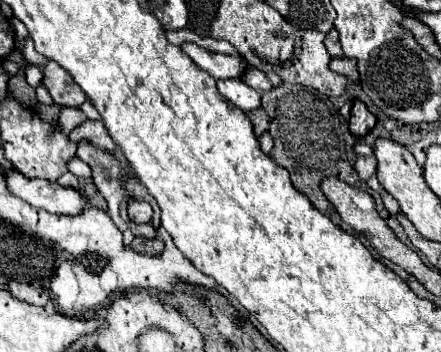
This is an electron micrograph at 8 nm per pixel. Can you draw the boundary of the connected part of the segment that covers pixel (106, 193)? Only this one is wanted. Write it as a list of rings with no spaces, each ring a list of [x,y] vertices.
[[[78,144],[76,156],[96,168],[94,184],[96,184],[98,192],[106,198],[108,212],[110,212],[114,224],[122,232],[130,230],[134,236],[156,238],[158,232],[152,224],[134,224],[128,216],[122,216],[122,200],[128,200],[128,196],[124,196],[124,192],[120,192],[120,164],[122,162],[118,162],[114,154],[92,148],[92,144]]]

